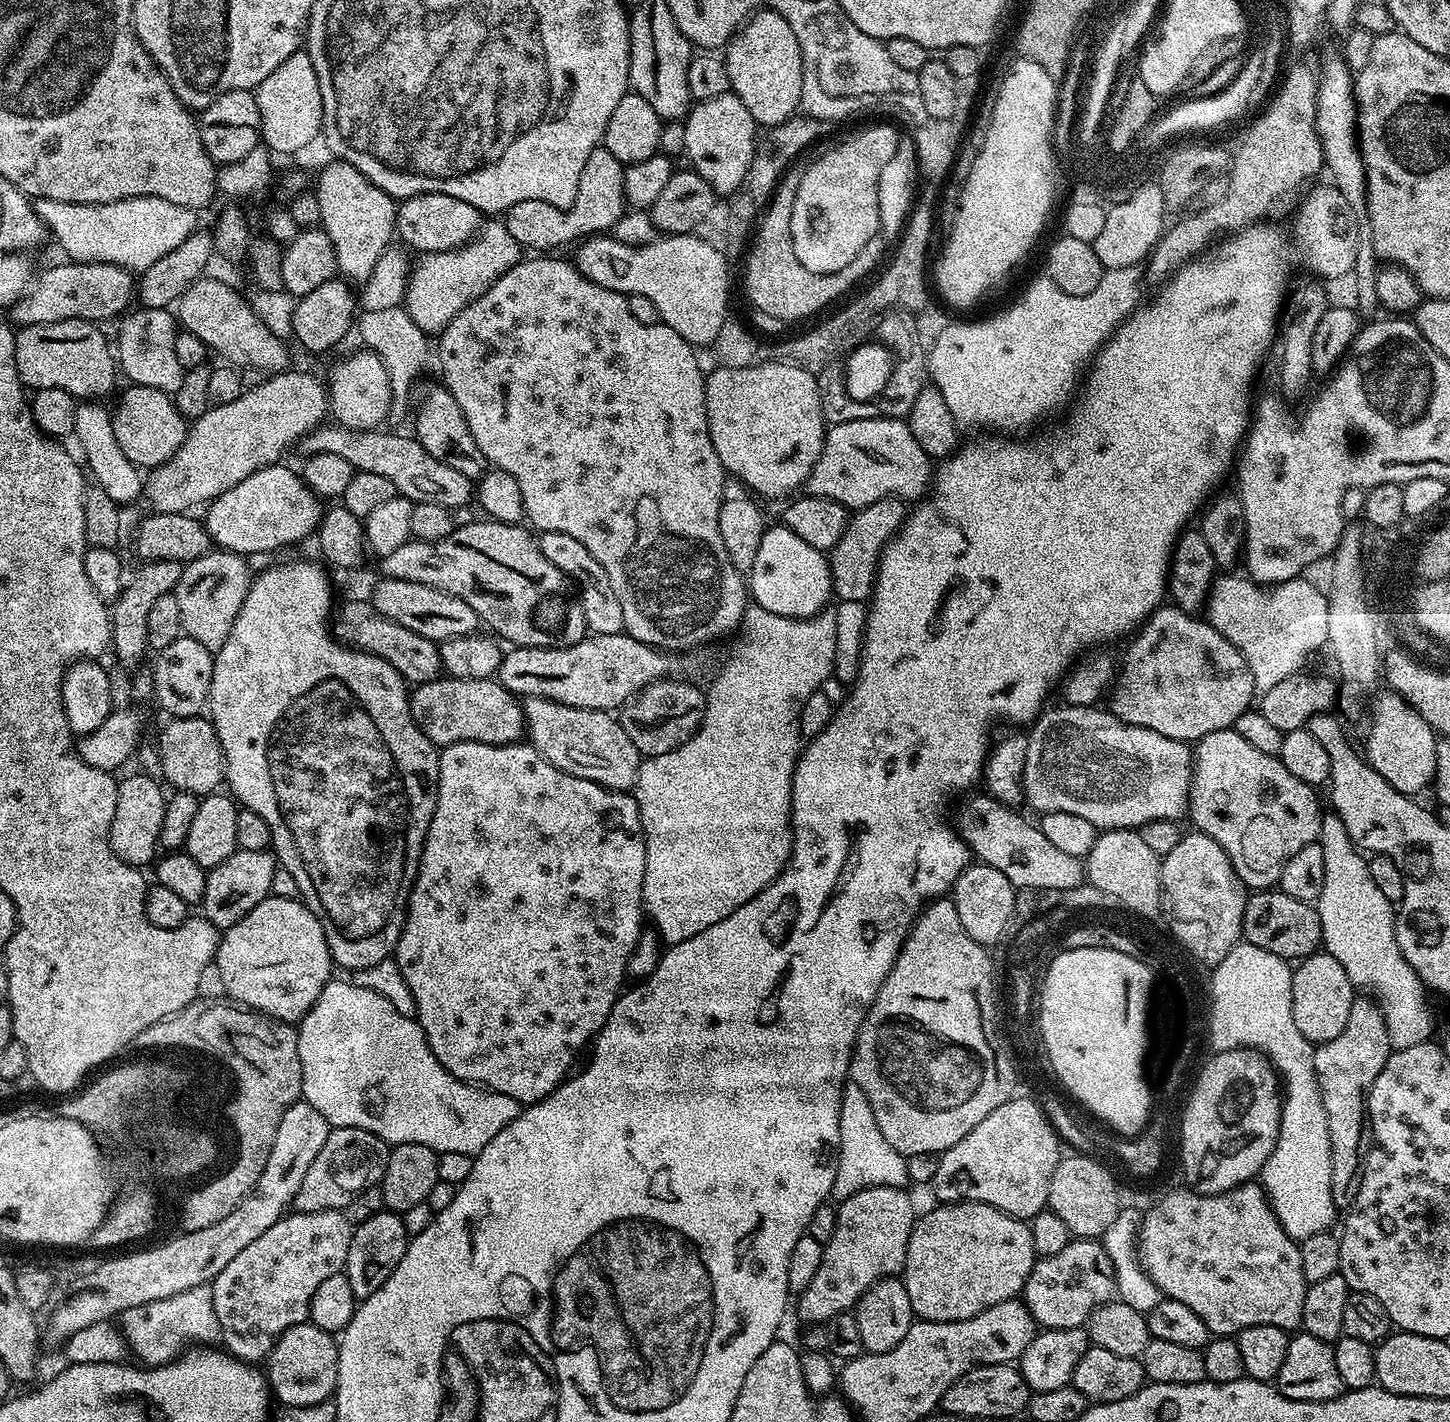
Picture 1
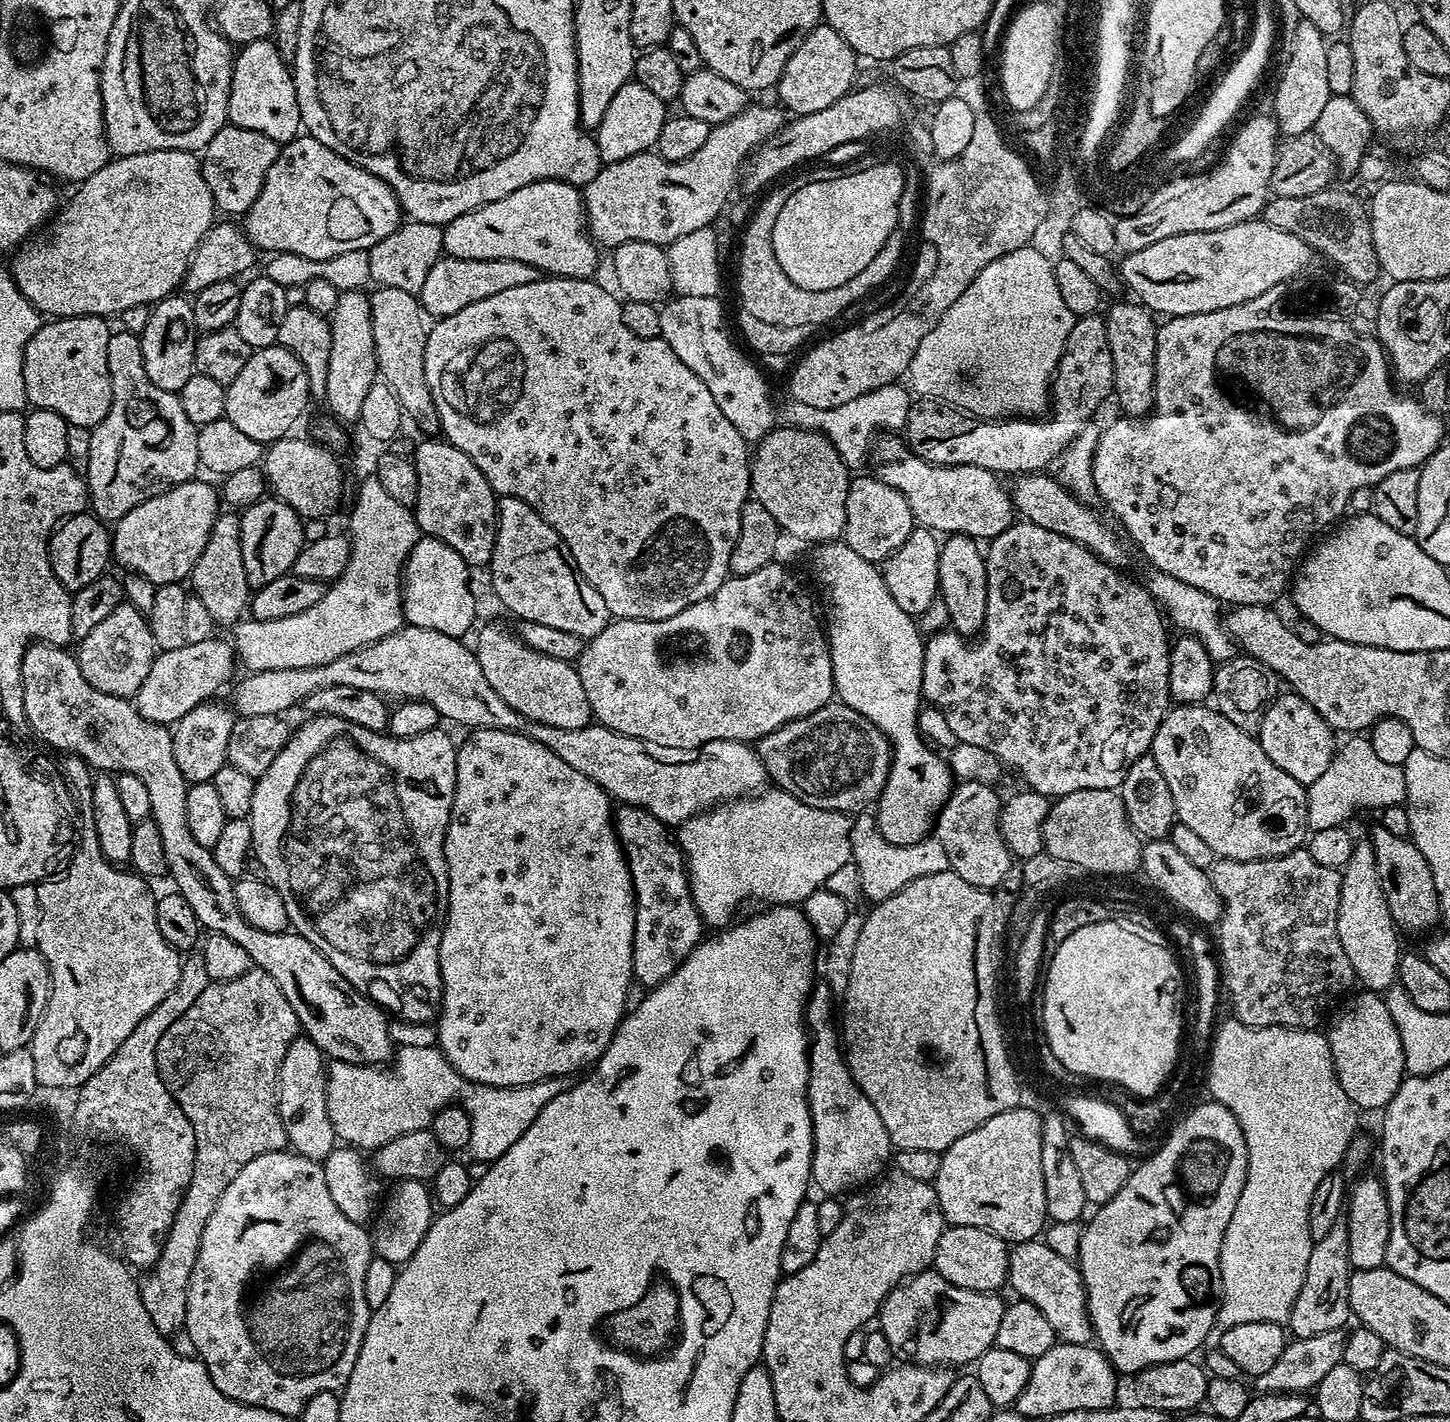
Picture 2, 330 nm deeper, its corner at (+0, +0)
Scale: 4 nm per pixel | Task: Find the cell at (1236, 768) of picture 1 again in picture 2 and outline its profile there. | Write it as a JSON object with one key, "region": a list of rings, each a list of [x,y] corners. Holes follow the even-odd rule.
{"region":[[[1181,703],[1169,710],[1158,726],[1158,734],[1154,734],[1150,749],[1154,762],[1158,762],[1158,770],[1162,770],[1170,785],[1170,794],[1174,794],[1177,821],[1190,826],[1210,846],[1212,853],[1225,860],[1278,858],[1301,847],[1310,835],[1305,785],[1290,778],[1286,770],[1278,770],[1266,758],[1266,750],[1262,750],[1253,733],[1238,730],[1215,707],[1204,707],[1203,703]]]}

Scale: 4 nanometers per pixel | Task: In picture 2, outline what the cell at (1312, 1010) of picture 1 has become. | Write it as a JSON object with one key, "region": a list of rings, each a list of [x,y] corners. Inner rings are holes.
{"region":[[[1360,990],[1334,1016],[1326,1035],[1340,1086],[1357,1109],[1382,1110],[1394,1098],[1407,1071],[1401,1036],[1387,1001],[1377,992]]]}

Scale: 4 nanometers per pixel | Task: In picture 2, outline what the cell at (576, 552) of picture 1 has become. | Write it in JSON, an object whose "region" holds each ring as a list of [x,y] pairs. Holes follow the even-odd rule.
{"region":[[[501,496],[496,501],[496,541],[491,568],[492,592],[516,615],[517,621],[542,622],[546,626],[554,626],[557,630],[566,630],[569,634],[585,638],[596,636],[610,623],[610,613],[606,602],[602,602],[602,594],[598,594],[598,590],[586,582],[566,542],[562,542],[560,535],[534,509],[518,498]]]}

